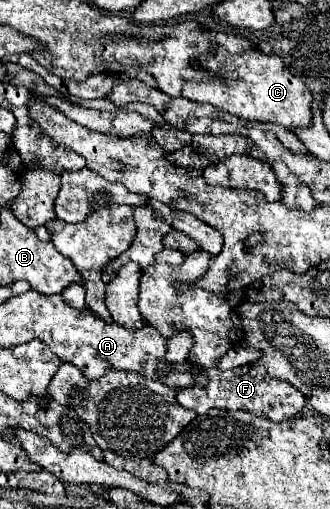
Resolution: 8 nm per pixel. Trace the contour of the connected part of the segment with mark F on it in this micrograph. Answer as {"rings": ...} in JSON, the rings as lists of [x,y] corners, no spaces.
{"rings":[[[192,364],[192,368],[194,368],[194,376],[198,376],[198,372],[200,372],[202,378],[206,378],[206,386],[192,384],[190,388],[180,388],[176,398],[184,408],[194,410],[196,414],[204,414],[212,408],[244,410],[244,412],[252,412],[260,418],[268,418],[272,422],[282,422],[282,420],[290,420],[296,414],[300,414],[306,404],[306,396],[298,388],[294,388],[292,384],[288,384],[284,380],[270,378],[264,372],[264,368],[256,366],[256,364],[240,366],[234,370],[226,370],[226,372],[222,372],[218,368],[202,368],[198,364]]]}

